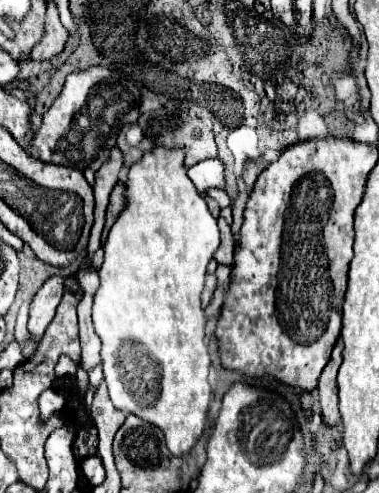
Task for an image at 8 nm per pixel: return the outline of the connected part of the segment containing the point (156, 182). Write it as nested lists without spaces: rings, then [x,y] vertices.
[[[156,147],[152,153],[146,153],[142,157],[142,161],[138,161],[136,165],[132,165],[126,173],[126,187],[128,187],[128,205],[126,209],[120,213],[120,217],[116,219],[116,223],[112,225],[106,241],[104,241],[104,263],[98,269],[100,275],[100,289],[94,295],[94,307],[92,307],[92,321],[94,321],[94,331],[102,341],[102,367],[104,367],[104,379],[108,383],[108,391],[110,391],[110,399],[114,403],[116,409],[124,411],[126,415],[136,415],[156,427],[162,429],[164,437],[166,437],[166,445],[170,449],[172,455],[182,457],[186,455],[196,441],[200,441],[200,437],[204,435],[206,429],[206,419],[210,415],[210,403],[214,397],[212,391],[212,383],[210,383],[210,369],[212,369],[212,359],[208,353],[208,343],[206,343],[206,317],[204,317],[204,309],[200,305],[200,295],[204,291],[204,277],[206,277],[206,265],[212,259],[214,251],[218,249],[220,243],[220,233],[218,233],[218,225],[216,219],[210,215],[206,201],[198,195],[194,183],[188,179],[186,169],[182,165],[184,161],[184,153],[180,149],[164,149],[164,147]]]

